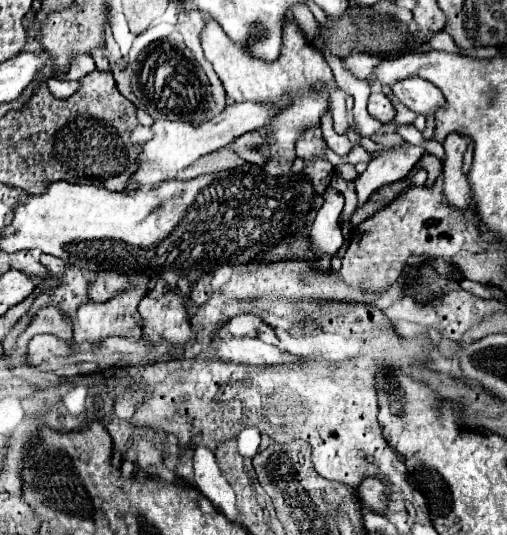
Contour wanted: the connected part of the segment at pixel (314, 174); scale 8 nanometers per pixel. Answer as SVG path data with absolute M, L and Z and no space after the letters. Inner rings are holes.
M316 158L314 162L310 162L306 168L304 168L304 174L312 180L314 184L314 190L318 194L322 194L330 182L330 176L332 176L332 164L328 160L322 160L322 158Z

